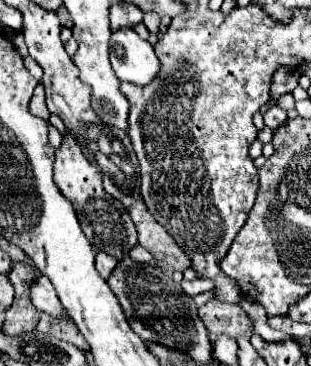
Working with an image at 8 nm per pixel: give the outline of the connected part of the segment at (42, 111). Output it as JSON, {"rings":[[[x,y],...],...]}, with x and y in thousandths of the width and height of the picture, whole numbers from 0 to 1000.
{"rings":[[[125,227],[109,246],[106,262],[93,279],[93,303],[141,328],[154,328],[161,306],[148,287],[148,257],[135,227]]]}

